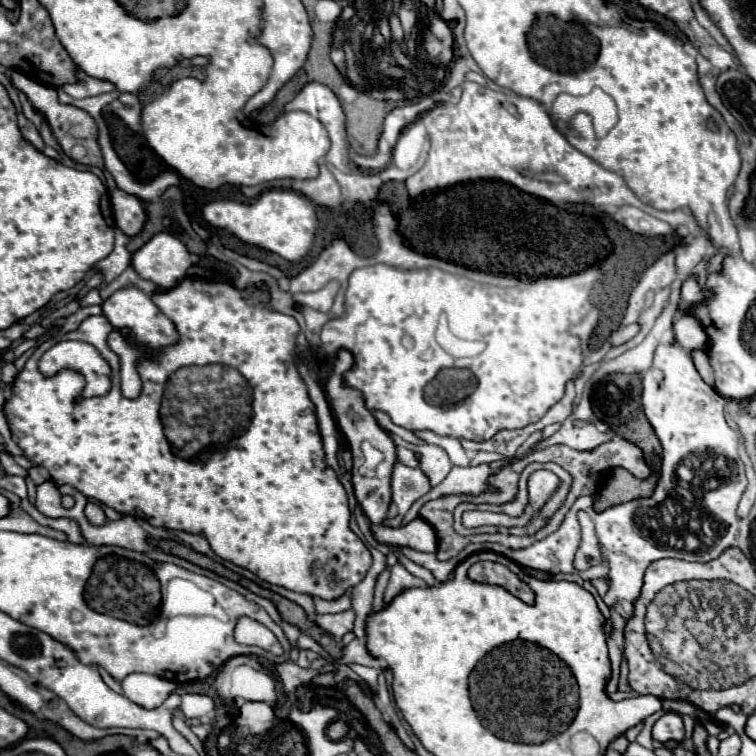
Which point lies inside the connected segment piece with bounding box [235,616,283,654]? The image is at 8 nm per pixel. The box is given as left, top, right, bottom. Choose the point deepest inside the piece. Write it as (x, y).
(248, 631)

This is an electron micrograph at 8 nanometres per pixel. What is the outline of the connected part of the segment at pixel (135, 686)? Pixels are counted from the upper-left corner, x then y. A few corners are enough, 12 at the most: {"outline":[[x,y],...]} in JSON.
{"outline":[[129,674],[123,694],[147,710],[175,692],[175,682],[151,674]]}

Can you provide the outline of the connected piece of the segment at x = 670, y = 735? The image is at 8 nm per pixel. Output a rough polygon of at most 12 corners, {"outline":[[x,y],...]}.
{"outline":[[665,712],[653,724],[653,740],[685,738],[681,714]]}

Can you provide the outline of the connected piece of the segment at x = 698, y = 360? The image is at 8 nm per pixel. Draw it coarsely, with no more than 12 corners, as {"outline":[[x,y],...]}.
{"outline":[[691,350],[697,372],[713,386],[713,370],[705,350]]}

